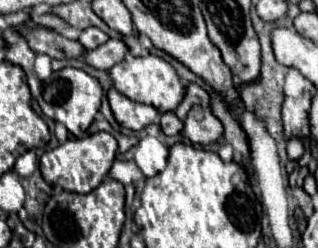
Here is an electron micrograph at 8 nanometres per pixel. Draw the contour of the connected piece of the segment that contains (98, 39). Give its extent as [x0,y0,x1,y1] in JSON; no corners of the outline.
[79,26,109,50]

